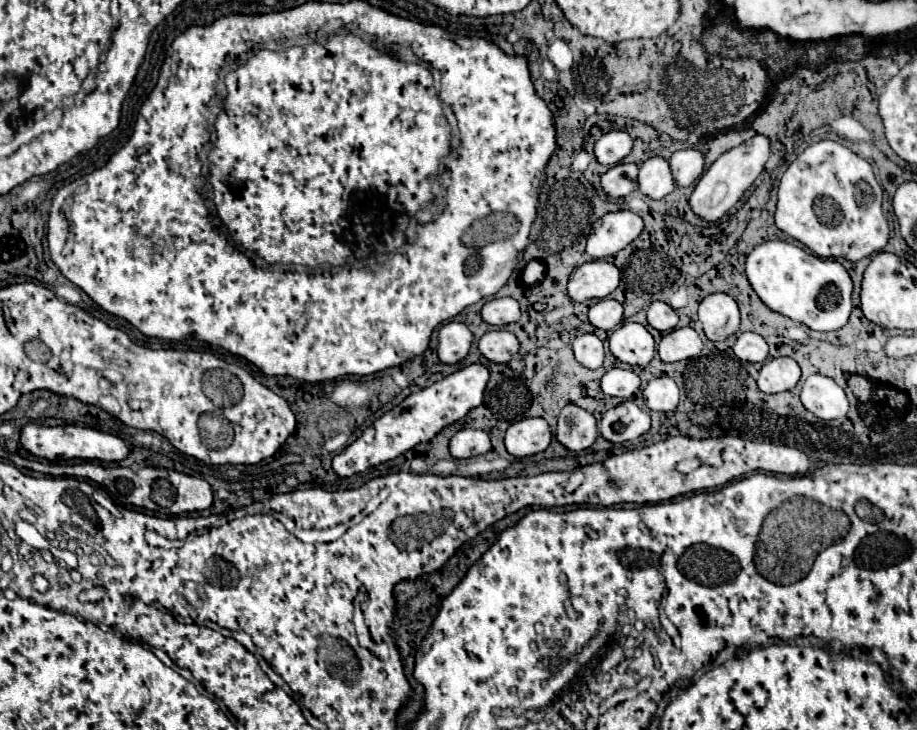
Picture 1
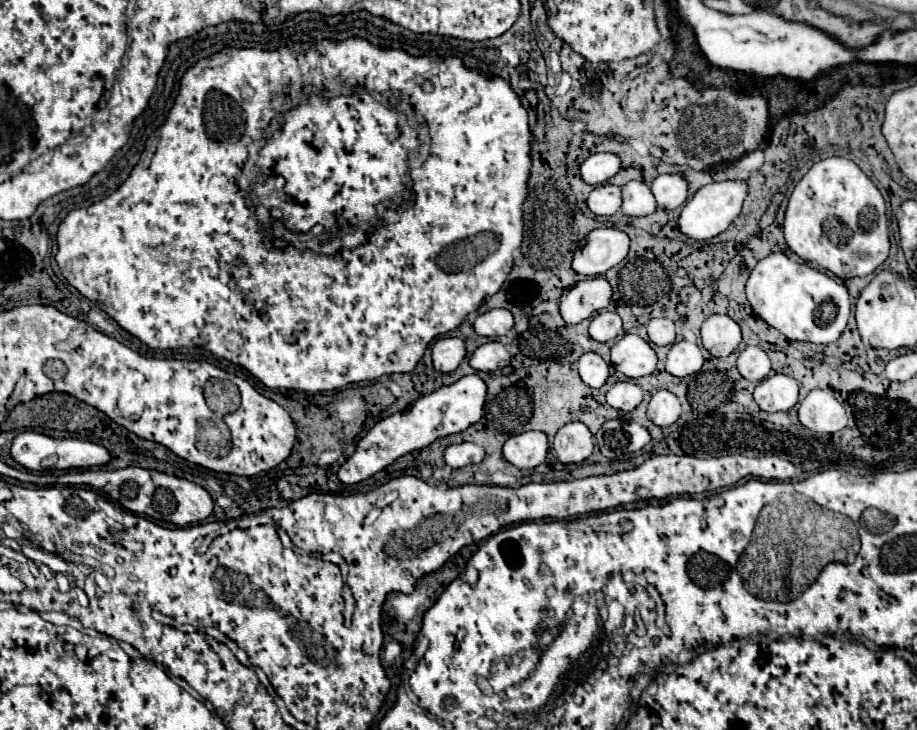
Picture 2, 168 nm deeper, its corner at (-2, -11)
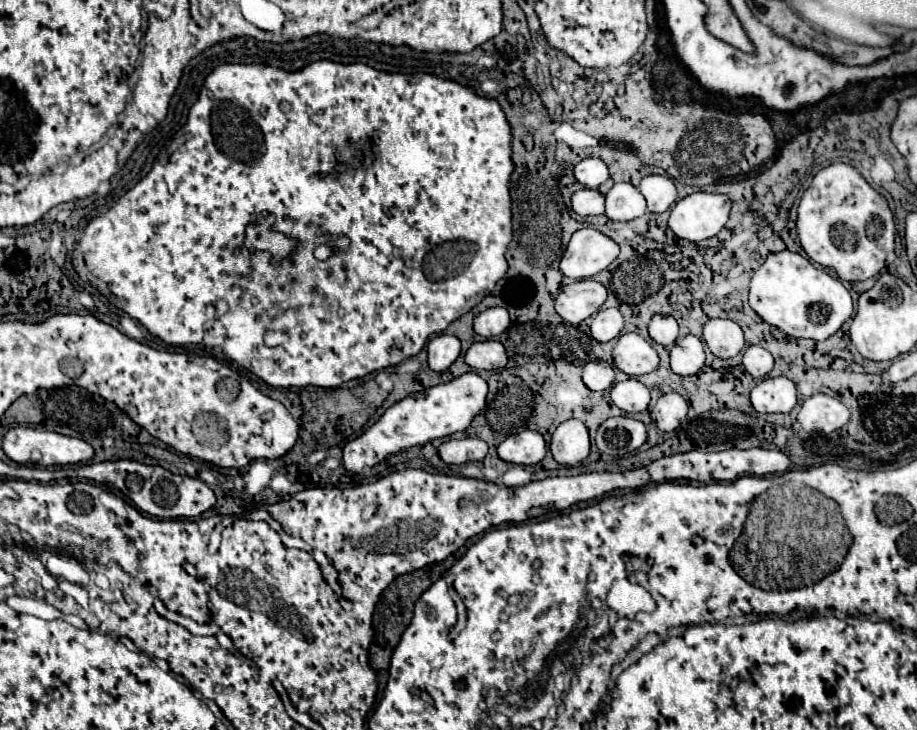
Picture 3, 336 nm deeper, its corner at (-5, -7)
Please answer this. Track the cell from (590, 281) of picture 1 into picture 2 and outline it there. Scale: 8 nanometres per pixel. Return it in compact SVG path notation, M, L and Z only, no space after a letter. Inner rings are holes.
M603 277L583 279L561 295L561 315L567 323L581 323L611 303L613 287Z

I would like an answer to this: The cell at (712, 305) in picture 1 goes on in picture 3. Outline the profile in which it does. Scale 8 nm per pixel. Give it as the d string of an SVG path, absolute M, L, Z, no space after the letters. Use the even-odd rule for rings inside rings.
M710 319L704 325L704 339L714 357L720 359L730 359L744 349L742 329L730 319Z

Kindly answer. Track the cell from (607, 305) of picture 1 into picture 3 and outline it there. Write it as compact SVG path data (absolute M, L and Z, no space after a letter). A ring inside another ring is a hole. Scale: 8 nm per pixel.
M602 309L594 315L590 329L592 329L592 337L596 341L602 341L602 343L612 341L622 333L624 317L618 309Z

